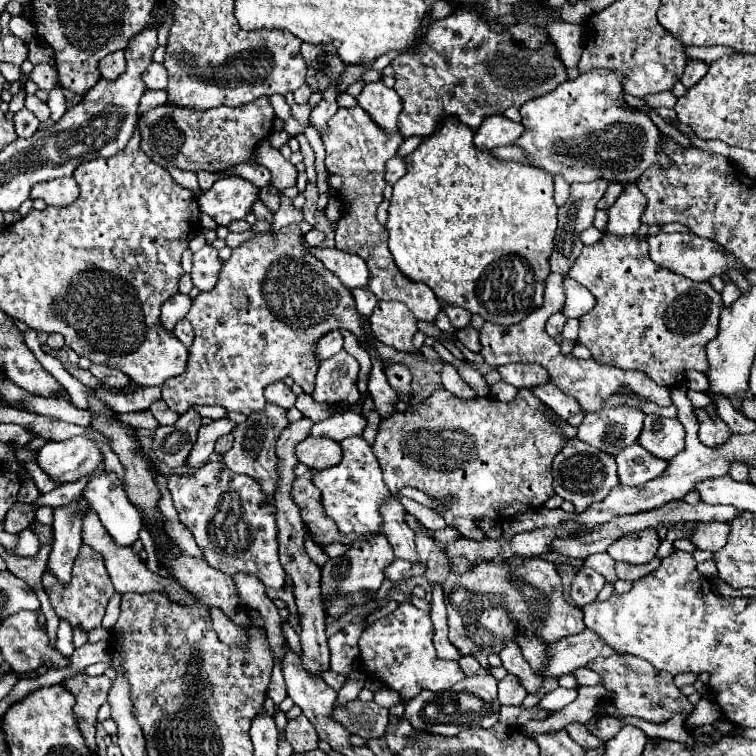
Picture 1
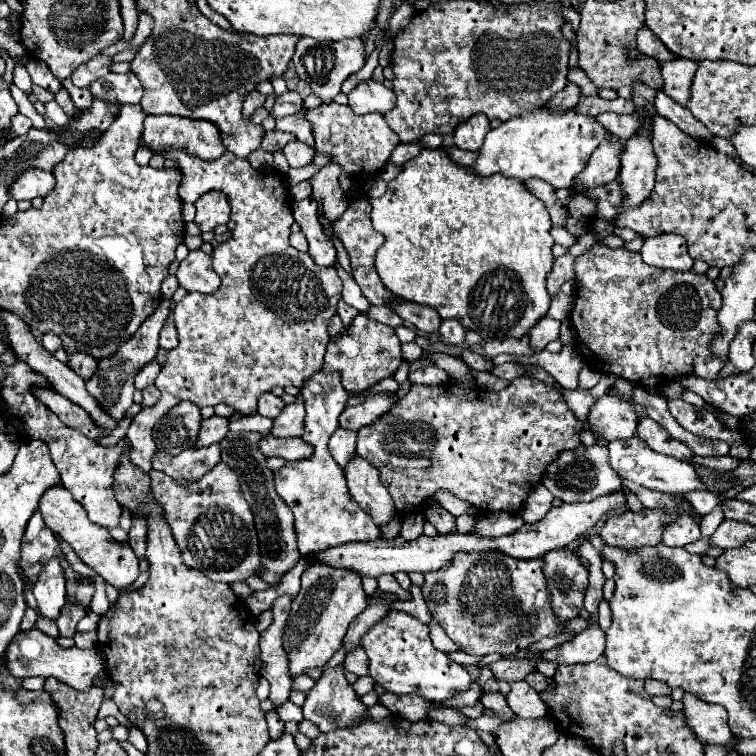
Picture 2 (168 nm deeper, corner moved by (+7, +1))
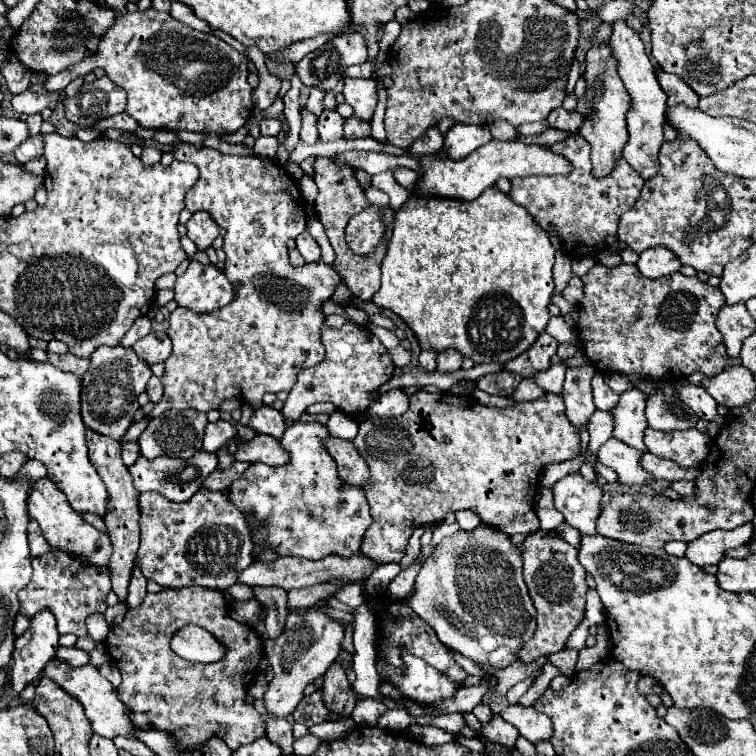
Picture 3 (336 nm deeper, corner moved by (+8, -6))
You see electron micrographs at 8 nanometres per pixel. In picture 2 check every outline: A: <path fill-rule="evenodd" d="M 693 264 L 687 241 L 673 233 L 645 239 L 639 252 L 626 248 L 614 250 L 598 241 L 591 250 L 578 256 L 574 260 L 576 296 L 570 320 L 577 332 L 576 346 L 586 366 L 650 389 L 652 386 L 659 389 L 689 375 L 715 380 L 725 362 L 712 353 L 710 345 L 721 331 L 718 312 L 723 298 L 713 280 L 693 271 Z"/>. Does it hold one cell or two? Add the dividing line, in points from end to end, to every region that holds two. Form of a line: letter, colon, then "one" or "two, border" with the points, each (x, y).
A: two, border (639, 252), (641, 258), (647, 264), (655, 267), (676, 271), (691, 269)

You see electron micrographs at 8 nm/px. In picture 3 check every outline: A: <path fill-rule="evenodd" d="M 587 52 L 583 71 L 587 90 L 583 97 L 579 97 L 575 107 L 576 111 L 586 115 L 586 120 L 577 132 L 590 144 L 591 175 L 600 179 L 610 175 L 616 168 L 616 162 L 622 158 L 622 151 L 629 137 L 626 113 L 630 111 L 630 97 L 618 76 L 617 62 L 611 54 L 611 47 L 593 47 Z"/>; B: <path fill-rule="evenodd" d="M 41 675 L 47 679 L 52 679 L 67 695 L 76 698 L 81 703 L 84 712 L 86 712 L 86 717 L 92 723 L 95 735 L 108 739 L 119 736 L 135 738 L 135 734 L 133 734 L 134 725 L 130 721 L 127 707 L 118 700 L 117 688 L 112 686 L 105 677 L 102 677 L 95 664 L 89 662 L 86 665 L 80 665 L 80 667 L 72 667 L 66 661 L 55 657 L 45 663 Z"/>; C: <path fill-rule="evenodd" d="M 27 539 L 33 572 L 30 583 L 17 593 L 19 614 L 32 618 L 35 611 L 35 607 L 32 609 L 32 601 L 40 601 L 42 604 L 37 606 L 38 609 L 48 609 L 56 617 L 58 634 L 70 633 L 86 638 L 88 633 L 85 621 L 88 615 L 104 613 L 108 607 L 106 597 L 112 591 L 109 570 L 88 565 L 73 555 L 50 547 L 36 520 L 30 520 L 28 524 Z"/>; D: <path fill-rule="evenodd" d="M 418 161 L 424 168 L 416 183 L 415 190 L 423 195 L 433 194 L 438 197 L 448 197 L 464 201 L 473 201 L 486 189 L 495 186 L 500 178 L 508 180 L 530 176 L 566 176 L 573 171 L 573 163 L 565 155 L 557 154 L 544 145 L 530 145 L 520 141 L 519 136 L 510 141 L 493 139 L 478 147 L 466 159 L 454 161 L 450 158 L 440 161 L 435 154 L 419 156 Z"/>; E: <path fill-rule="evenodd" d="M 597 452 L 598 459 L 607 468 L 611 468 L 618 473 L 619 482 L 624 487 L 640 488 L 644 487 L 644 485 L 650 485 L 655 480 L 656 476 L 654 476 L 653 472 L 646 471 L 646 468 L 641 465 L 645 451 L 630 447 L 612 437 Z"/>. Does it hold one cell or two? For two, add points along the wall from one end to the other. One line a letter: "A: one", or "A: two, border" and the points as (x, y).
A: one
B: one
C: one
D: one
E: one

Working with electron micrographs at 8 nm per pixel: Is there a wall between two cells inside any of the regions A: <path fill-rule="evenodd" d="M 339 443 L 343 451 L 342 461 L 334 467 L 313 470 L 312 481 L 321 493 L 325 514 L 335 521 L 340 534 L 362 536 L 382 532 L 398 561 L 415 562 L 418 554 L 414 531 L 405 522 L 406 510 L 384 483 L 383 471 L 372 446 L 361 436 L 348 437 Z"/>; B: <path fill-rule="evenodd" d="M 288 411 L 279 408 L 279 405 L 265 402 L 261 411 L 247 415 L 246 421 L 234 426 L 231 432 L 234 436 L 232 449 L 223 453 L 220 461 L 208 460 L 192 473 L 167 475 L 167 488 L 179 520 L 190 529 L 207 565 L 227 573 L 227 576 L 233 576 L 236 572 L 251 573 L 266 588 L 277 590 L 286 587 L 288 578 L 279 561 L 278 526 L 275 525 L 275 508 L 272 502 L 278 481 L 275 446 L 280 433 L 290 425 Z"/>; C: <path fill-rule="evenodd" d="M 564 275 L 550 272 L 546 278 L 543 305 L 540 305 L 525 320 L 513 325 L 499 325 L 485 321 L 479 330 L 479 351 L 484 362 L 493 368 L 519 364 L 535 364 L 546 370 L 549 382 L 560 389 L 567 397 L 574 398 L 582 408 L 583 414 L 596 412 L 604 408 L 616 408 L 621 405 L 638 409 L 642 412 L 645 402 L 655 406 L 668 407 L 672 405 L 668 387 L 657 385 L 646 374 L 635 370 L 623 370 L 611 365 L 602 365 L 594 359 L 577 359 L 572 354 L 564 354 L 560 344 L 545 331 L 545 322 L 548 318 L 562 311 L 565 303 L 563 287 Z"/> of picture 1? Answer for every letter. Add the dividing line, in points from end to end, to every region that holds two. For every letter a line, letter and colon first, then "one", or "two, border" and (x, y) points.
A: two, border (393, 495), (380, 508), (382, 518), (381, 531)
B: two, border (222, 460), (234, 472), (251, 476), (258, 482), (261, 490), (271, 499)
C: one

